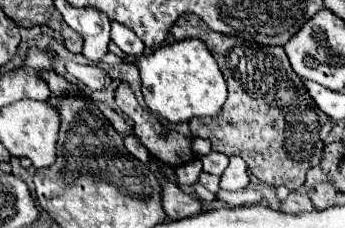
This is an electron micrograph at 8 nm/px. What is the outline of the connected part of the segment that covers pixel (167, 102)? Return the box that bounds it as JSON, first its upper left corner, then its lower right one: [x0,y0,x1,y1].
[137,39,227,123]

